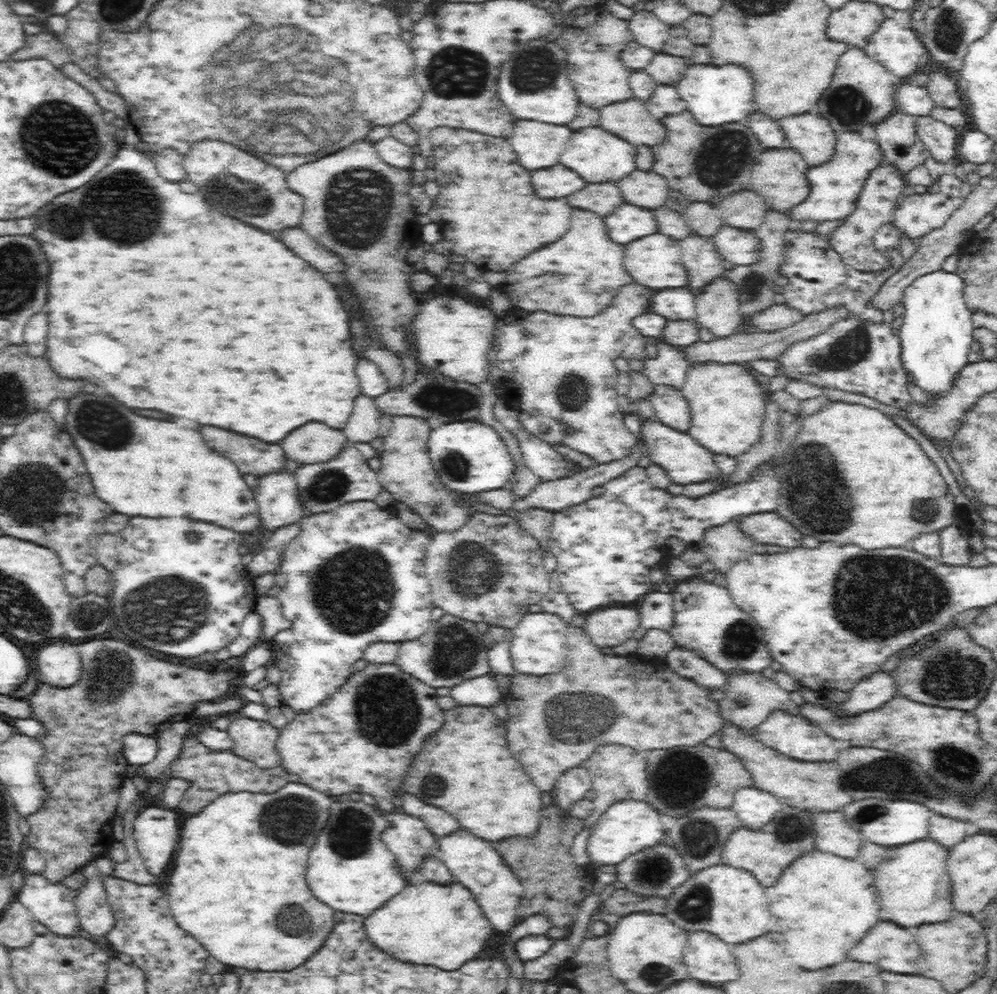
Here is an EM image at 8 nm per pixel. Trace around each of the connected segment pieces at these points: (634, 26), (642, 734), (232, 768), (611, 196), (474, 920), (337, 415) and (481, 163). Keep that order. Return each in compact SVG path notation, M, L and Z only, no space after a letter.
M640 11L628 21L630 39L655 53L662 53L671 35L671 27L652 12Z
M576 635L570 642L568 664L559 673L540 678L510 675L510 690L502 698L508 707L508 719L504 722L508 752L514 752L532 782L549 798L550 790L564 774L584 767L589 756L602 746L622 745L643 752L682 745L696 746L716 735L723 718L718 712L717 702L709 699L708 695L708 691L694 682L683 680L668 670L663 661L644 663L644 660L606 656L592 644L588 635Z
M198 734L182 736L182 744L178 756L170 762L167 768L168 779L180 778L186 780L190 786L185 791L180 802L180 808L186 814L198 814L204 806L217 796L231 793L250 791L270 794L279 791L284 785L290 783L288 771L280 766L271 769L260 768L255 762L238 756L232 750L220 751L208 748L198 737Z
M587 183L580 192L572 194L568 198L568 202L574 208L580 208L580 210L590 211L605 217L612 214L618 206L624 203L624 200L616 184Z
M428 881L406 885L396 898L363 919L362 930L370 945L396 958L396 962L433 966L446 972L458 970L472 960L493 933L484 913L460 883L442 887Z
M132 172L110 174L104 180L94 178L72 192L56 196L30 218L33 224L28 236L40 244L50 266L48 302L44 306L48 314L45 359L60 379L90 380L128 408L158 410L170 416L190 418L202 426L240 432L266 444L278 444L294 428L308 422L324 422L341 431L346 426L354 408L354 398L361 394L354 374L356 358L352 358L352 348L348 348L348 312L344 312L344 306L336 296L336 288L274 236L220 214L208 202L202 202L200 196L184 194L180 192L180 186L176 190L176 184L166 182L160 175L150 184L150 180Z
M438 128L430 135L429 142L432 144L432 159L435 161L431 175L440 188L436 205L441 214L439 225L443 232L443 239L452 246L452 252L464 256L470 264L488 268L488 252L484 252L484 248L476 244L476 240L480 240L476 232L492 236L492 242L496 238L498 240L508 238L510 248L514 246L524 256L528 252L534 252L536 248L556 242L568 230L572 208L568 206L566 198L540 200L532 192L530 172L518 164L512 146L506 142L504 137L493 137L474 131Z

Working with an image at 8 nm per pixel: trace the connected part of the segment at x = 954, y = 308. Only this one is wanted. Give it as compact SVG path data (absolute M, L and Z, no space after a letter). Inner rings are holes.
M940 268L918 276L903 292L901 302L905 308L905 314L897 331L902 345L901 359L907 372L913 375L915 384L926 392L942 392L948 388L954 374L968 363L968 354L975 342L973 338L975 328L972 323L972 312L967 305L967 286L967 281L962 274Z

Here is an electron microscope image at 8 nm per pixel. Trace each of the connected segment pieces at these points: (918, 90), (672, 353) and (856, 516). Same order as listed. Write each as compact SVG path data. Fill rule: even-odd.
M899 84L896 89L896 112L911 117L928 116L936 107L925 87Z
M657 344L658 354L654 358L642 358L641 372L652 383L652 386L669 386L681 390L688 368L688 361L682 359L679 348L661 346Z
M842 401L827 402L823 407L820 407L817 413L813 413L808 416L802 417L802 430L796 437L796 444L789 450L786 455L786 464L784 465L784 472L780 478L780 490L779 490L779 504L774 511L778 513L782 518L786 519L794 528L798 529L800 533L808 534L808 536L822 536L824 542L836 542L841 548L858 547L864 548L864 550L884 550L884 549L898 549L903 548L910 542L915 540L918 536L922 536L926 533L934 533L928 524L922 524L918 520L914 520L914 504L918 500L928 500L935 494L932 494L932 488L934 486L940 486L944 484L944 478L940 475L938 467L934 465L934 462L926 454L924 450L920 448L920 444L910 438L904 430L900 430L896 423L890 420L890 416L884 415L880 410L866 407L860 404L851 404Z

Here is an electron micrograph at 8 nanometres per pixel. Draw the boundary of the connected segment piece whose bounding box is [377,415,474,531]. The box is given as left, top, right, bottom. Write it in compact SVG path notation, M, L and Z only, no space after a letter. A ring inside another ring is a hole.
M404 415L392 417L389 433L383 440L381 469L377 476L384 490L390 492L395 501L403 501L410 506L427 522L429 528L435 528L437 531L456 530L474 510L460 505L450 495L450 491L444 490L437 482L426 446L431 429L431 425L422 417Z

